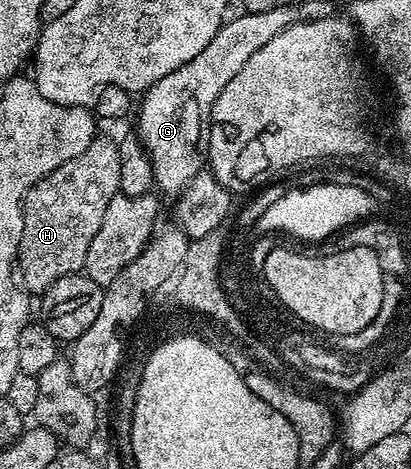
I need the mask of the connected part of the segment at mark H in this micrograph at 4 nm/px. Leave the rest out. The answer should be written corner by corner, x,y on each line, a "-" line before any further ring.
95,145
83,150
84,162
69,171
68,186
58,190
49,205
24,205
22,239
20,250
16,252
16,265
22,267
26,263
28,267
26,289
29,294
42,295
58,279
83,270
90,242
106,216
110,199
116,196
121,158
116,157
115,148

